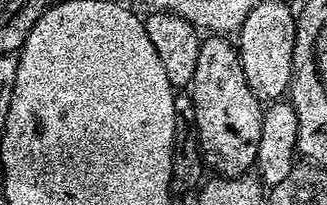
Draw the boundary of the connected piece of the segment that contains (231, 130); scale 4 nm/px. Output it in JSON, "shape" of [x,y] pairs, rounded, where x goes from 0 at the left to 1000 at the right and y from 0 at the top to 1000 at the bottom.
{"shape":[[[636,171],[615,195],[581,468],[599,532],[621,800],[679,863],[743,863],[783,800],[807,532],[752,405],[731,234],[697,200],[685,171]]]}

